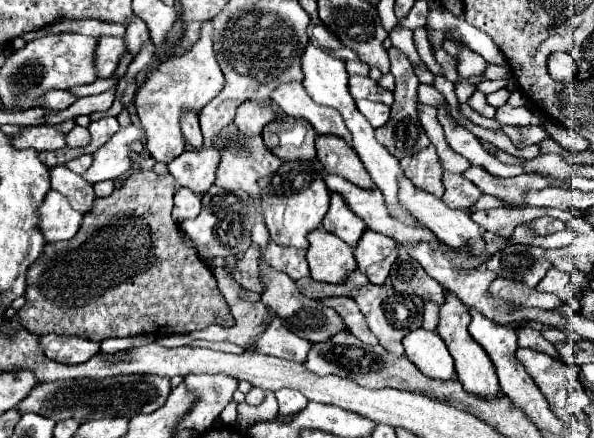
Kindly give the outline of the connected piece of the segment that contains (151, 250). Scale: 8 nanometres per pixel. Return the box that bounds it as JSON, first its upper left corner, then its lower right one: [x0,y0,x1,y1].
[17,169,233,341]

